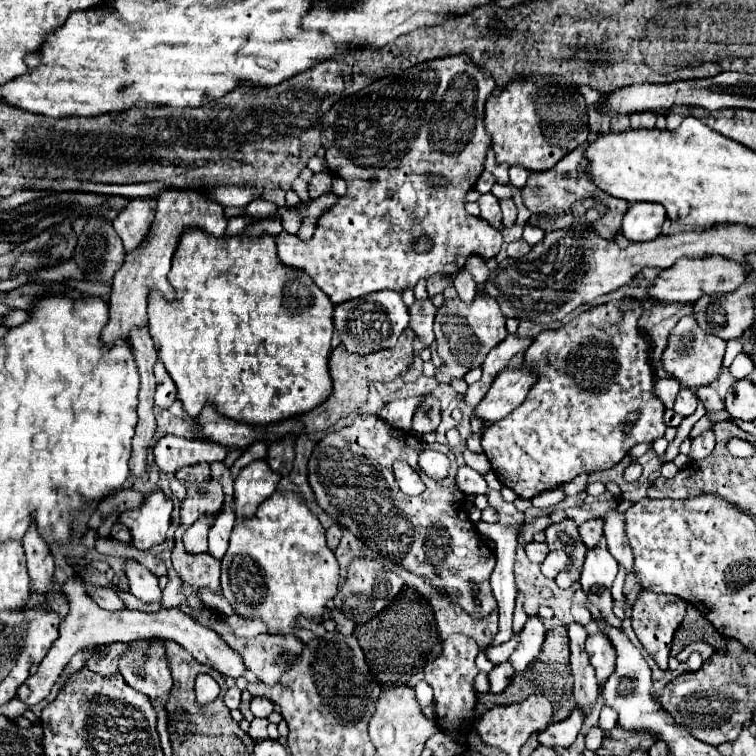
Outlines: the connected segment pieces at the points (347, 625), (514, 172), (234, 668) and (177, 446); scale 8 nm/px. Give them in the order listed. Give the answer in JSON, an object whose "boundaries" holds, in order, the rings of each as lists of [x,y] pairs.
{"boundaries":[[[[331,611],[331,615],[333,615],[333,619],[337,621],[337,625],[339,625],[339,633],[343,633],[343,635],[351,635],[353,633],[353,627],[355,627],[355,623],[351,621],[351,619],[347,619],[343,613],[339,613],[339,611]]],[[[513,165],[513,167],[509,169],[509,181],[511,181],[511,185],[515,185],[515,187],[523,187],[525,181],[527,181],[527,177],[529,177],[529,171],[527,171],[525,167],[521,167],[521,165]]],[[[71,577],[63,585],[63,589],[69,599],[69,615],[59,625],[59,637],[51,645],[45,659],[39,663],[39,671],[35,675],[31,675],[25,681],[25,685],[19,687],[19,691],[17,691],[17,697],[21,701],[25,701],[29,707],[37,705],[39,701],[43,701],[49,695],[57,677],[61,675],[61,671],[65,669],[65,665],[71,661],[71,657],[77,651],[81,651],[85,647],[99,647],[99,645],[115,643],[115,641],[127,643],[127,641],[145,639],[145,637],[171,639],[171,641],[183,645],[199,663],[213,667],[215,671],[219,671],[225,677],[237,679],[237,677],[245,675],[245,671],[247,671],[247,667],[243,665],[243,657],[239,657],[239,653],[235,653],[235,649],[227,649],[227,643],[213,629],[207,629],[207,627],[199,625],[197,621],[191,621],[191,617],[187,617],[187,613],[183,613],[181,609],[161,609],[159,613],[143,613],[143,611],[129,611],[129,609],[103,611],[85,593],[85,587],[81,581],[73,581],[73,577]]],[[[165,435],[157,441],[153,455],[155,455],[157,467],[163,473],[173,475],[183,467],[197,465],[203,461],[207,463],[223,461],[227,451],[223,445],[211,443],[211,441],[189,441],[175,435]]]]}

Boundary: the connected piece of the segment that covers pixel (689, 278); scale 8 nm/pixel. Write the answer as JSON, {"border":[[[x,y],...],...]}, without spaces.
{"border":[[[711,255],[711,257],[701,257],[701,259],[679,259],[673,267],[663,269],[659,277],[653,281],[649,287],[649,295],[661,303],[695,303],[703,295],[713,295],[713,293],[727,293],[735,291],[743,281],[745,281],[745,267],[739,265],[733,259],[721,257],[721,255]]]}

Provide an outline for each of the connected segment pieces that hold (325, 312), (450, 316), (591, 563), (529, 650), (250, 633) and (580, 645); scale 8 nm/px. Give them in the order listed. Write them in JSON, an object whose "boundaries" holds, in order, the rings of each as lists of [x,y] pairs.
{"boundaries":[[[[199,229],[185,231],[175,251],[175,257],[173,257],[173,267],[169,271],[169,283],[173,285],[177,293],[173,303],[167,303],[159,293],[151,293],[149,297],[149,331],[153,337],[155,349],[157,349],[157,357],[165,365],[171,379],[175,381],[177,399],[183,403],[183,409],[189,419],[197,419],[201,409],[205,405],[211,405],[215,407],[215,411],[219,411],[227,419],[233,419],[239,423],[251,423],[251,425],[269,425],[269,423],[277,423],[293,415],[307,413],[315,409],[315,405],[327,401],[327,397],[331,395],[331,375],[327,369],[327,361],[331,355],[331,337],[333,337],[331,313],[335,307],[331,299],[313,283],[313,279],[305,271],[287,267],[279,261],[273,237],[265,235],[261,239],[249,239],[245,235],[235,235],[235,237],[225,239],[225,237],[211,237]]],[[[475,297],[471,305],[465,305],[461,299],[445,301],[441,309],[437,309],[435,317],[435,337],[437,337],[437,351],[443,365],[437,371],[437,379],[441,383],[451,385],[455,379],[463,379],[467,371],[473,367],[481,367],[485,355],[507,337],[505,317],[491,297]]],[[[589,549],[585,565],[581,571],[581,589],[587,593],[589,601],[599,607],[605,621],[613,627],[621,627],[621,619],[613,613],[611,585],[617,577],[617,561],[607,549]]],[[[537,615],[527,619],[527,623],[523,627],[523,633],[521,633],[521,643],[513,651],[513,655],[509,657],[509,663],[513,665],[515,675],[521,675],[523,671],[527,671],[529,665],[539,657],[539,653],[543,649],[545,633],[547,633],[547,629],[543,627],[543,623]]],[[[225,617],[223,621],[227,621],[227,625],[231,625],[231,633],[235,633],[235,637],[257,637],[259,633],[265,633],[263,621],[251,621],[245,617]]],[[[571,623],[567,627],[567,631],[569,631],[569,639],[571,639],[571,669],[573,669],[573,679],[575,679],[573,697],[575,697],[577,705],[583,705],[583,709],[587,709],[585,715],[589,715],[593,705],[597,703],[599,685],[595,679],[595,671],[585,653],[587,631],[585,631],[585,627],[581,627],[577,623]]]]}

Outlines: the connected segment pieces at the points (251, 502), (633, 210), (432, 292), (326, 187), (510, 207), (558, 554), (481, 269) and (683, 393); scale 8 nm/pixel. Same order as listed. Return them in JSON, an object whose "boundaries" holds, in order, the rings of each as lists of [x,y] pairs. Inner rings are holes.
{"boundaries":[[[[263,459],[243,467],[235,479],[233,507],[235,507],[237,521],[247,521],[255,517],[257,505],[273,495],[273,491],[277,489],[277,483],[279,483],[279,475],[275,475],[269,469],[267,461]]],[[[633,203],[623,217],[621,231],[629,241],[635,241],[635,243],[651,241],[661,235],[661,227],[665,219],[667,215],[665,215],[663,205]]],[[[433,275],[427,279],[427,293],[429,297],[441,295],[445,291],[445,287],[453,285],[453,277],[451,275]]],[[[319,173],[319,175],[315,175],[313,181],[309,183],[309,195],[313,199],[317,199],[323,193],[329,193],[331,191],[331,179],[333,179],[331,173]]],[[[511,199],[501,201],[501,213],[503,213],[503,227],[505,229],[513,227],[515,219],[517,219],[517,209],[515,209],[515,203]]],[[[551,551],[547,559],[541,563],[541,571],[547,577],[557,577],[557,573],[565,571],[571,565],[571,557],[565,551]]],[[[469,257],[467,263],[465,263],[465,269],[471,273],[471,277],[475,277],[475,281],[481,285],[487,275],[489,275],[489,269],[487,269],[487,263],[483,261],[483,257]]],[[[681,389],[679,395],[677,395],[677,401],[675,401],[675,407],[673,407],[679,415],[687,417],[687,415],[693,415],[695,409],[697,409],[697,397],[691,389]]]]}

